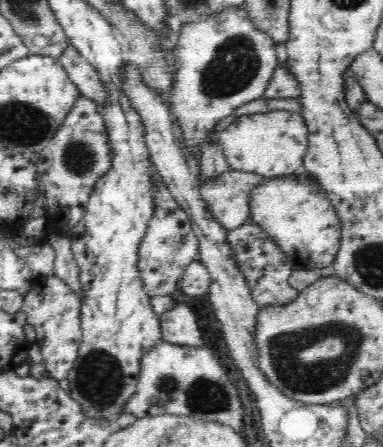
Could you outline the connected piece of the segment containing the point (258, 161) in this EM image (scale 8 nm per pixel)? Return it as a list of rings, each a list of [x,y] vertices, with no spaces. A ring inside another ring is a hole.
[[[277,110],[237,116],[225,130],[218,134],[223,155],[231,170],[243,170],[272,178],[291,176],[303,169],[309,135],[301,112]]]

